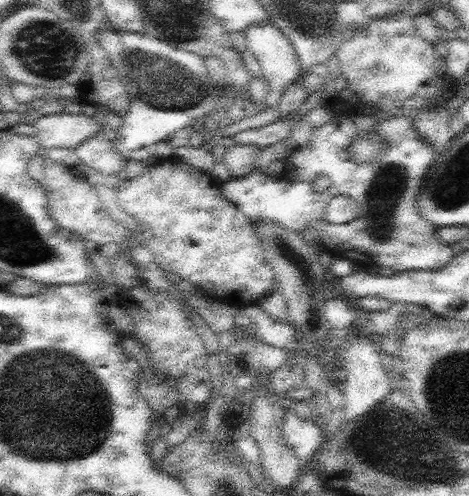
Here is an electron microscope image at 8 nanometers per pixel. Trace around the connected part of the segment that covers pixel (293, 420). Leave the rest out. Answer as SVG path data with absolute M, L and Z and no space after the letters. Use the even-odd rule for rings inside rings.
M287 411L282 423L282 434L286 444L290 445L296 453L296 457L305 467L326 437L324 423L310 419L300 420L296 411Z

